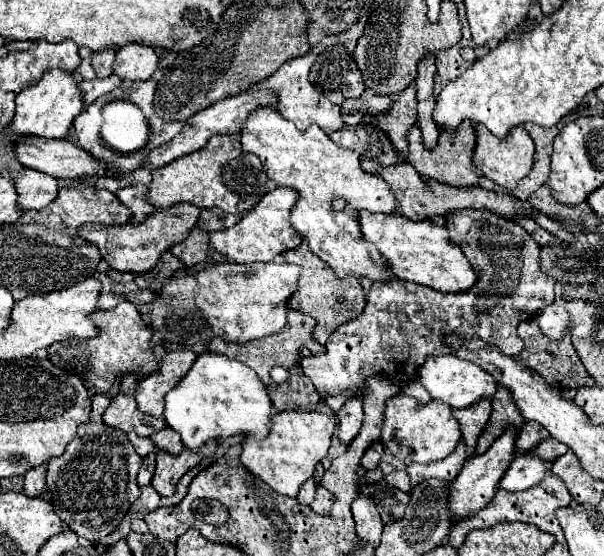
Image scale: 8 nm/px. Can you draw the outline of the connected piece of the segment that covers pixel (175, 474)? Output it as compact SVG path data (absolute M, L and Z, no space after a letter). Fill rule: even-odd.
M208 443L208 447L202 447L200 453L188 451L184 449L178 457L160 451L156 455L156 473L152 479L152 487L158 495L162 497L170 497L176 493L176 485L180 481L180 477L190 471L192 467L196 467L204 457L212 457L216 451L216 443Z

